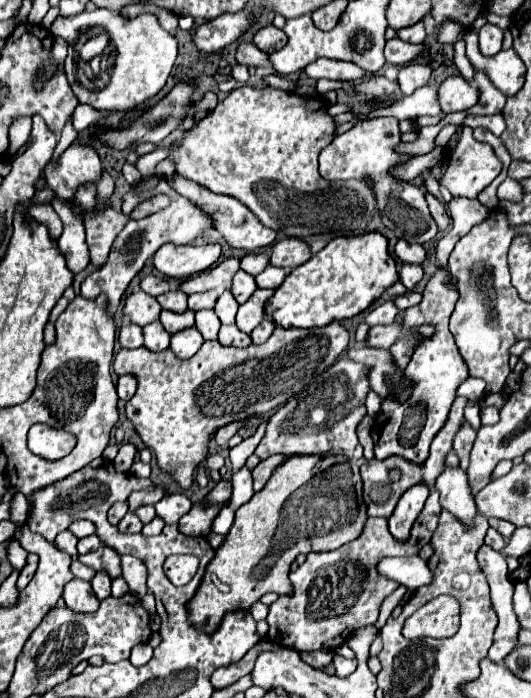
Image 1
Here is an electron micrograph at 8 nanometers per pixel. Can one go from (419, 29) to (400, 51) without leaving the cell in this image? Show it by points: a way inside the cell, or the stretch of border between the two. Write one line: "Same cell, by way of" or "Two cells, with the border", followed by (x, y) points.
Two cells, with the border (397, 35), (401, 40), (404, 40), (405, 42), (410, 42), (413, 44), (423, 43)

